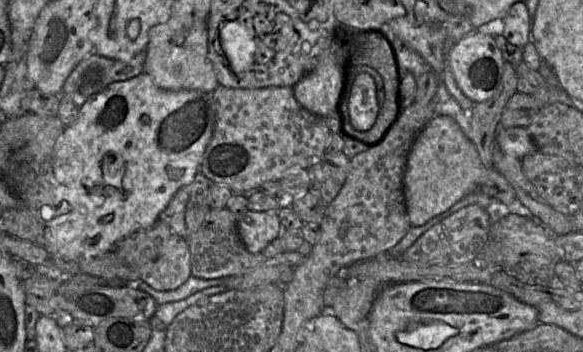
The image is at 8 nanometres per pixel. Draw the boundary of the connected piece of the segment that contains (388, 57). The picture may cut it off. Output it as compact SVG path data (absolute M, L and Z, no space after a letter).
M372 30L365 38L364 45L358 51L356 58L353 62L353 67L350 73L349 80L353 81L353 79L362 72L367 72L371 74L373 79L376 79L378 82L378 76L381 81L381 90L384 92L384 103L381 107L381 112L374 124L374 126L365 132L360 132L354 129L351 126L350 121L345 118L345 125L347 131L357 137L363 138L368 141L376 140L382 137L384 131L387 126L390 124L392 119L394 118L398 107L399 107L399 96L398 96L398 73L395 64L395 60L392 54L392 49L389 45L388 40L385 35L380 30Z

